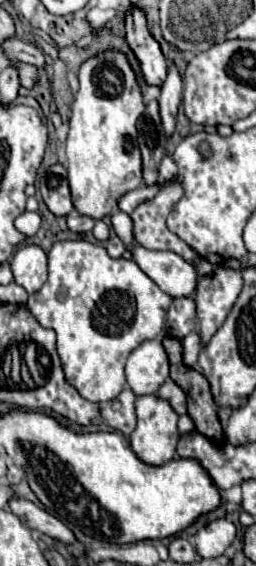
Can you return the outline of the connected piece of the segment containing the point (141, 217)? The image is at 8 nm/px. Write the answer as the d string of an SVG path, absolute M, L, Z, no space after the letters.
M169 182L161 186L159 194L153 200L137 206L131 212L131 218L135 222L135 240L149 250L171 250L185 260L195 260L197 252L179 236L169 232L165 224L171 208L179 202L181 196L183 196L181 184Z

